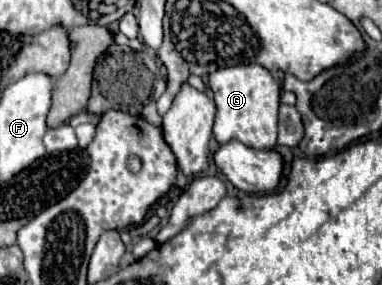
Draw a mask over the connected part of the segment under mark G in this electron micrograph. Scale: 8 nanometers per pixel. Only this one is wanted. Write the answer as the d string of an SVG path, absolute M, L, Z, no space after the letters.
M238 64L210 74L210 90L216 102L214 136L220 144L238 140L250 148L272 148L276 144L280 84L260 64Z

